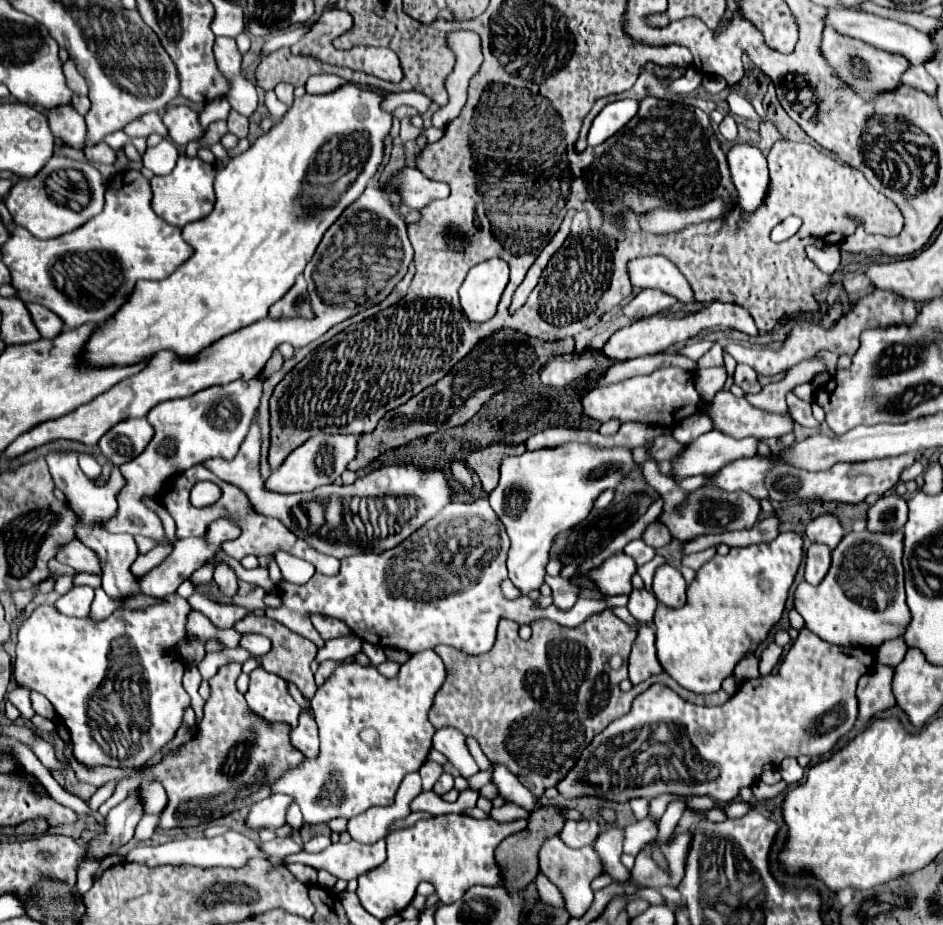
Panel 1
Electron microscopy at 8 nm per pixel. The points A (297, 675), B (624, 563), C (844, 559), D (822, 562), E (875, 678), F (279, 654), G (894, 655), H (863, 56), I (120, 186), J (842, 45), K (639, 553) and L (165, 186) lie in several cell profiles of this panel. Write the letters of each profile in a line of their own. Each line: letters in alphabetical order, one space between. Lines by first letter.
A F
B
C
D
E
G
H J
I
K
L

